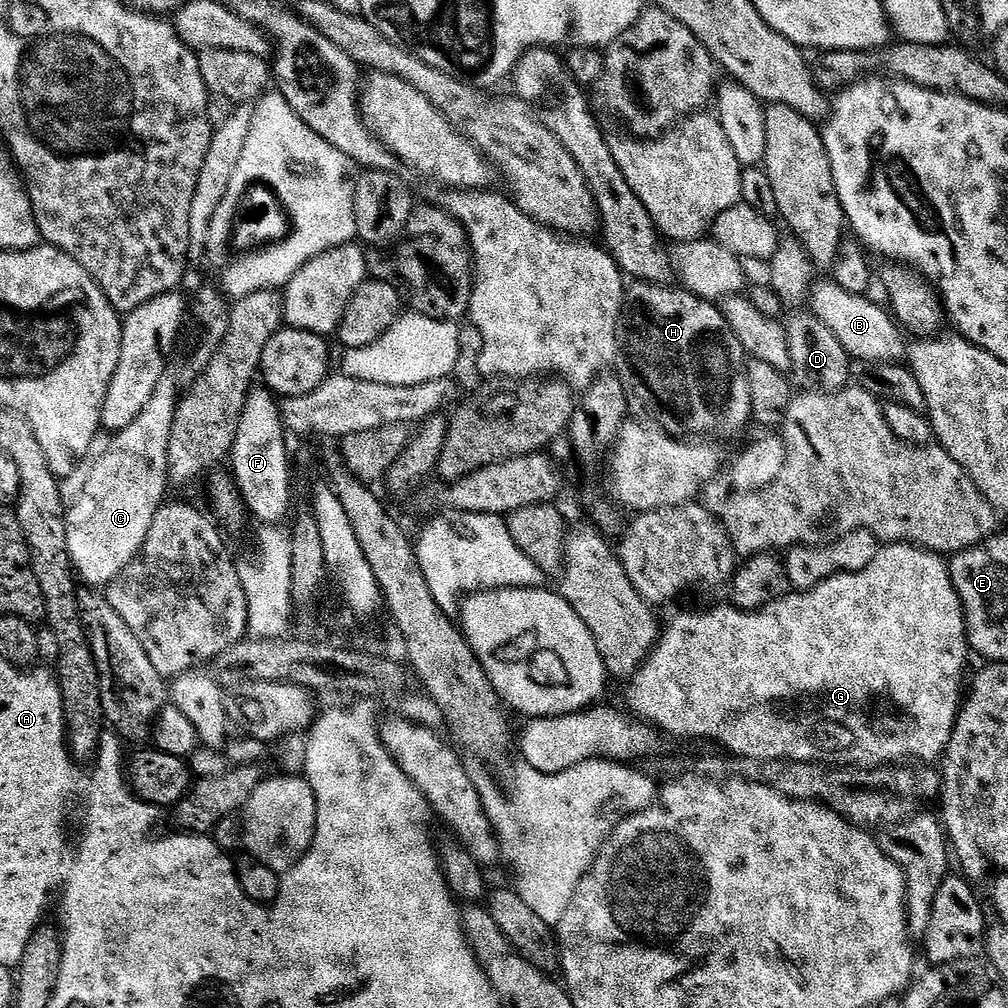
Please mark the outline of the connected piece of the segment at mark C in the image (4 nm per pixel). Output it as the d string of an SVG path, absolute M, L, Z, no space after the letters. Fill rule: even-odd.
M165 378L158 382L150 402L126 426L122 431L115 433L112 449L104 452L92 464L76 501L71 501L64 517L66 526L66 546L68 557L72 559L75 575L81 581L85 580L87 587L92 590L100 590L110 583L130 562L140 554L140 547L146 542L146 534L154 522L154 514L161 504L165 503L164 487L169 487L168 479L168 431L172 429L172 423L176 417L176 405L178 403L177 381Z

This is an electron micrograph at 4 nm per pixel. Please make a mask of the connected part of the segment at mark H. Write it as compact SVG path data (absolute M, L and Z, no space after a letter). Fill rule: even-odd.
M636 282L624 293L624 305L620 308L620 318L616 326L616 342L619 355L624 355L625 366L632 371L632 376L636 379L636 396L634 392L630 400L631 415L647 422L649 425L655 426L659 431L673 438L712 438L708 436L717 436L720 440L728 440L731 436L738 435L752 420L748 373L742 367L746 360L746 353L741 348L740 343L736 341L736 335L730 330L726 318L720 313L720 309L715 303L701 300L700 297L692 295L687 290L681 290L679 287L676 287L677 289L672 287L662 284Z

